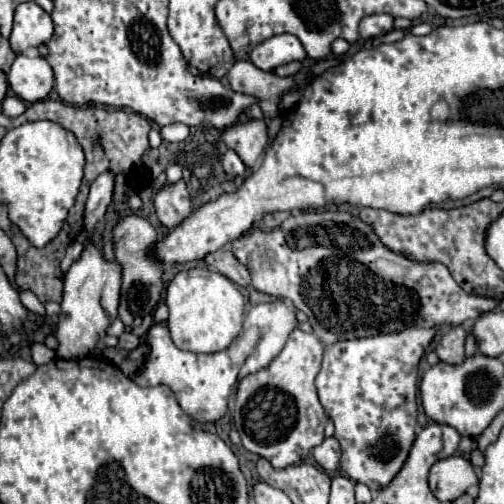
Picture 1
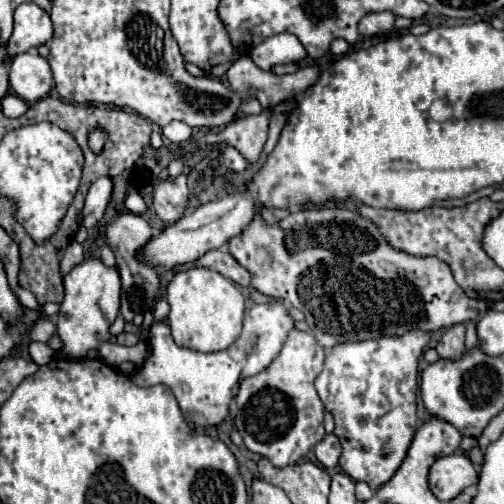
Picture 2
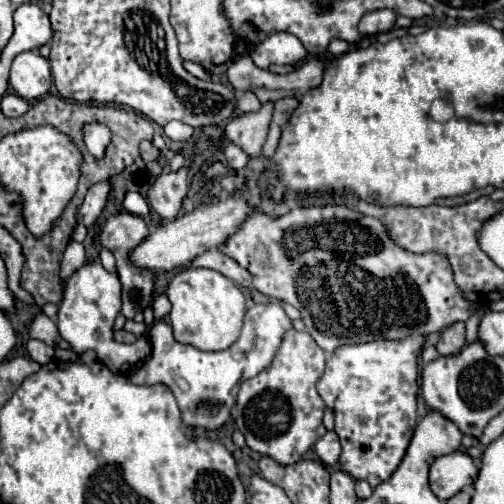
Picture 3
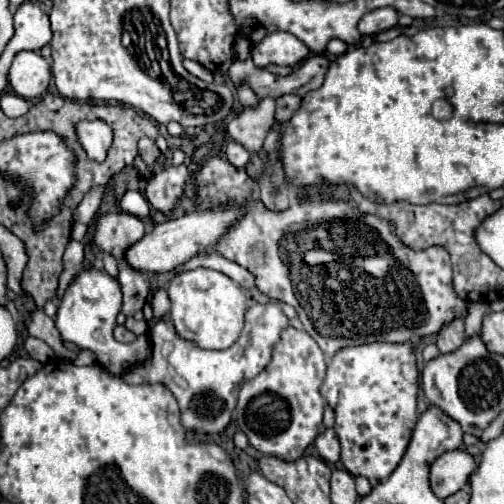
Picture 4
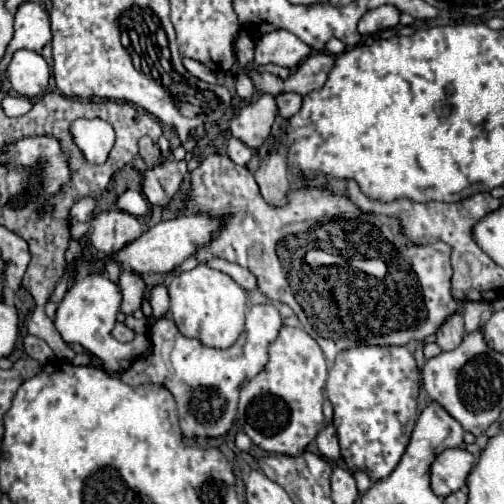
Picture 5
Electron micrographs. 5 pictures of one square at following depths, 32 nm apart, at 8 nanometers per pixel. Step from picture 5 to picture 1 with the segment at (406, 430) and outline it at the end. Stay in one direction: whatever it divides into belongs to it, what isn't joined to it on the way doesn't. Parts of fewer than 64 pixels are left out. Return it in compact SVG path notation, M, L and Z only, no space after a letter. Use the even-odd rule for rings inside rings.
M408 328L400 334L380 334L360 340L342 340L326 348L322 370L316 376L316 388L326 414L336 426L334 438L340 442L342 472L354 482L366 484L372 492L384 488L402 468L410 446L416 438L416 394L418 394L418 362L432 342L436 330Z

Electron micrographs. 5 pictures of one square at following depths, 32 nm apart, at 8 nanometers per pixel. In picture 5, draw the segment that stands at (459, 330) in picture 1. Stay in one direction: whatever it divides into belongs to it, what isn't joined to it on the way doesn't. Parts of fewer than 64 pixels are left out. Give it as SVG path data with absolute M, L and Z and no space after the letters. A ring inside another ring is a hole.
M454 312L452 316L448 316L448 320L436 332L436 344L442 350L452 350L452 348L456 348L462 342L464 334L466 334L464 318L462 318L462 314Z

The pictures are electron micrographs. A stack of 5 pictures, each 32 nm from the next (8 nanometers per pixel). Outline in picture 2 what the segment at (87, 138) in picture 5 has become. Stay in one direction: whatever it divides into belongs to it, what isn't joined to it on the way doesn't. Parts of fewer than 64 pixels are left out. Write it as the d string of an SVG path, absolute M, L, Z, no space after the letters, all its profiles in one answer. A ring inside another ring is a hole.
M92 128L92 130L88 132L88 146L90 146L90 150L96 152L96 154L102 152L106 140L108 140L108 132L106 132L104 128Z

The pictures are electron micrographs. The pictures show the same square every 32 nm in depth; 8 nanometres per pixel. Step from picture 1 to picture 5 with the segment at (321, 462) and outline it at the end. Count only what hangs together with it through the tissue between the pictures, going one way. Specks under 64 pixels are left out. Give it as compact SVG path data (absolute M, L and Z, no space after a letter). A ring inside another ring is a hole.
M326 424L318 438L318 450L326 460L340 460L340 446L338 446L338 436L336 436L336 428L332 424Z

